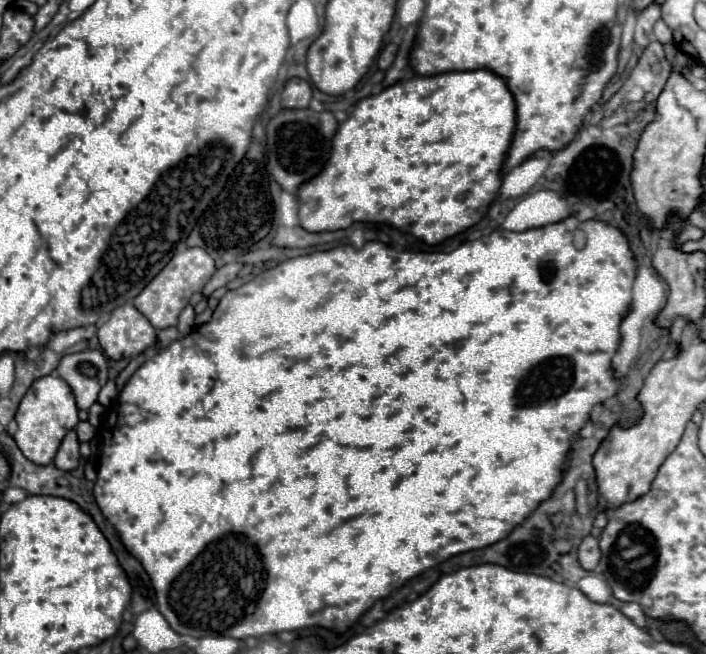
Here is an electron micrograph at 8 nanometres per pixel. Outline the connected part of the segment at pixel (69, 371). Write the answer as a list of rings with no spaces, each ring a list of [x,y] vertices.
[[[98,349],[64,355],[56,371],[72,387],[78,409],[88,409],[108,381],[106,359]]]

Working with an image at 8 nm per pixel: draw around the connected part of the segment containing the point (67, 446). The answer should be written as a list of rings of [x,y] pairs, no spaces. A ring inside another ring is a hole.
[[[68,431],[64,441],[60,443],[60,449],[56,453],[54,465],[60,471],[74,471],[78,467],[80,461],[80,453],[78,453],[78,439],[76,439],[76,431]]]

